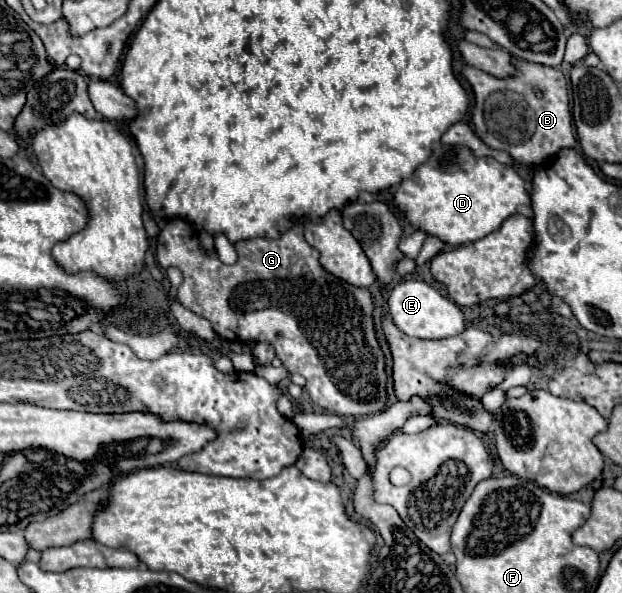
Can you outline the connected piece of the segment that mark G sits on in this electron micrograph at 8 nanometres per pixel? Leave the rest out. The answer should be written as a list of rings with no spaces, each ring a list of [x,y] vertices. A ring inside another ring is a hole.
[[[173,218],[165,224],[165,228],[159,232],[159,238],[157,238],[157,262],[161,268],[169,268],[169,266],[175,266],[183,272],[183,284],[179,286],[177,290],[177,296],[179,296],[179,302],[193,310],[195,314],[207,318],[211,324],[213,324],[213,330],[221,336],[221,338],[227,338],[227,340],[255,340],[255,342],[269,342],[275,352],[277,352],[277,358],[283,362],[283,366],[293,374],[301,374],[307,378],[307,384],[305,384],[305,390],[311,398],[311,402],[327,412],[333,412],[333,414],[339,414],[339,416],[369,416],[369,414],[377,414],[381,410],[385,410],[387,406],[387,374],[385,374],[385,354],[377,342],[377,336],[375,336],[375,322],[373,322],[373,310],[375,310],[375,304],[373,304],[373,296],[367,288],[359,288],[359,286],[353,286],[333,274],[329,274],[321,264],[319,264],[319,252],[309,246],[303,238],[303,226],[297,222],[297,218],[291,218],[291,228],[287,232],[283,232],[279,238],[275,240],[267,240],[267,238],[255,238],[255,240],[239,240],[235,242],[235,250],[237,250],[237,262],[227,266],[223,264],[215,252],[207,252],[201,242],[199,242],[199,236],[197,236],[197,230],[183,218]]]

